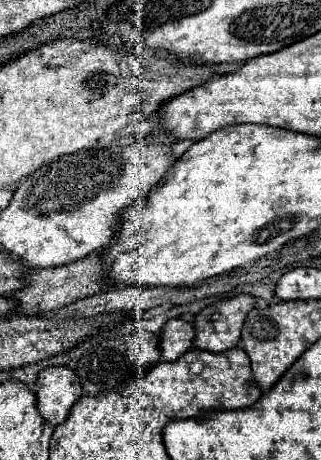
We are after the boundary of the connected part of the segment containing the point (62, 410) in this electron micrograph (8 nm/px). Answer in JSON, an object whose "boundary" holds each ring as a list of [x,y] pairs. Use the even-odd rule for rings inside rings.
{"boundary":[[[50,366],[38,374],[36,398],[38,412],[58,426],[66,420],[72,404],[82,396],[82,386],[74,370],[66,366]]]}

